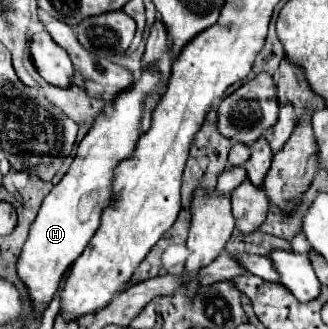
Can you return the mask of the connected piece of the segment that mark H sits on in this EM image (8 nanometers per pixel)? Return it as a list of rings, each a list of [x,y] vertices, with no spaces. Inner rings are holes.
[[[156,66],[142,68],[140,78],[134,80],[134,86],[118,94],[110,102],[108,112],[102,110],[90,128],[90,132],[78,144],[78,152],[64,174],[64,178],[50,190],[44,198],[34,224],[30,226],[30,236],[24,244],[24,250],[18,258],[18,276],[28,286],[30,298],[38,312],[42,312],[58,290],[58,282],[66,268],[84,252],[88,240],[100,226],[100,216],[104,206],[110,204],[110,182],[114,180],[114,170],[118,162],[130,158],[138,138],[142,134],[142,106],[146,98],[158,90],[162,74],[158,76]]]

